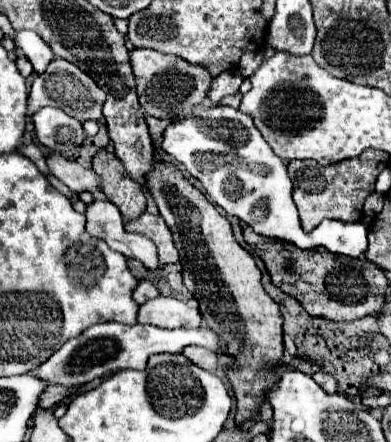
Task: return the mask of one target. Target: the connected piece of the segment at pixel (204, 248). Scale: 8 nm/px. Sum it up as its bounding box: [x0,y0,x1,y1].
[147,160,283,424]

